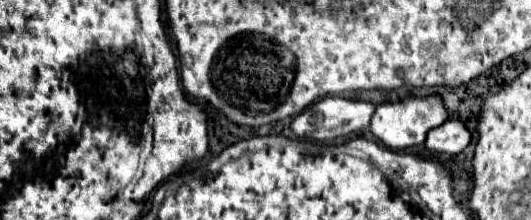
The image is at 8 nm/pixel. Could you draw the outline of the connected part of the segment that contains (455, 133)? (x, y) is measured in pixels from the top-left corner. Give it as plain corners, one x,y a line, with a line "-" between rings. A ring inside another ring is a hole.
449,119
443,125
435,127
429,131
425,147
429,151
437,151
437,153
461,153
469,143
471,143
473,135
471,131
465,127
463,121
455,121

